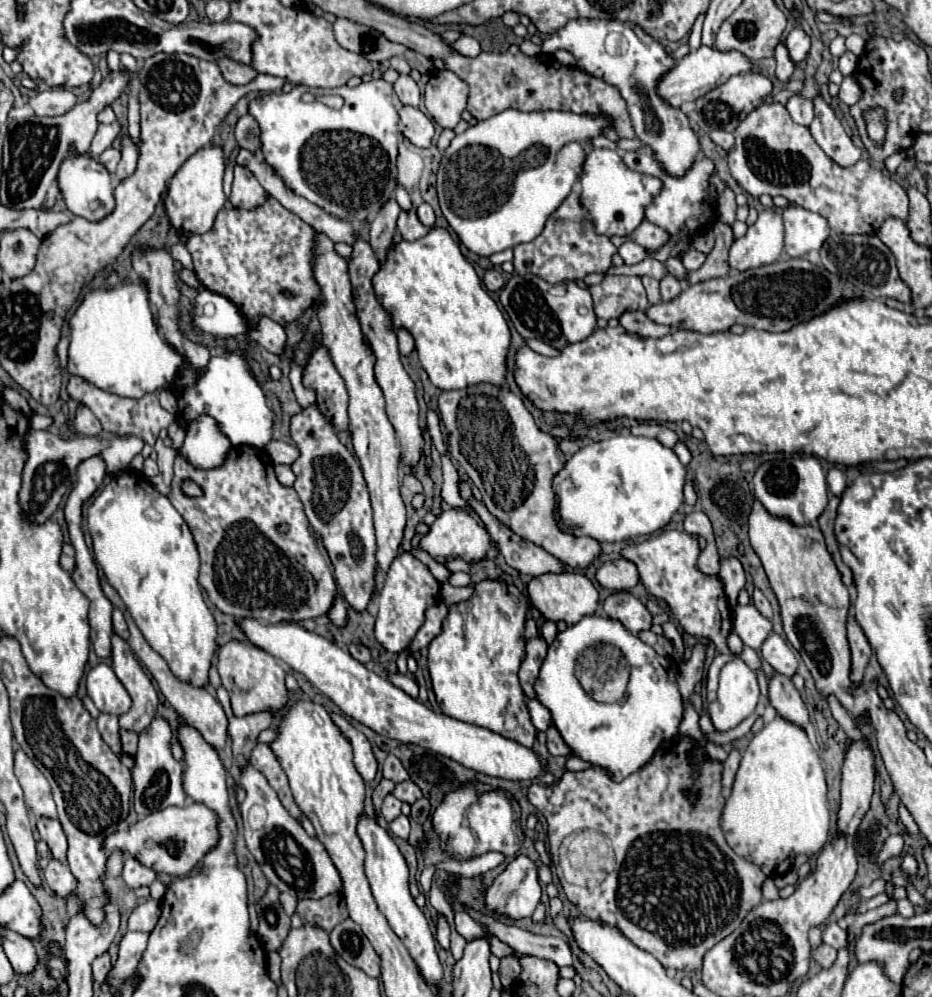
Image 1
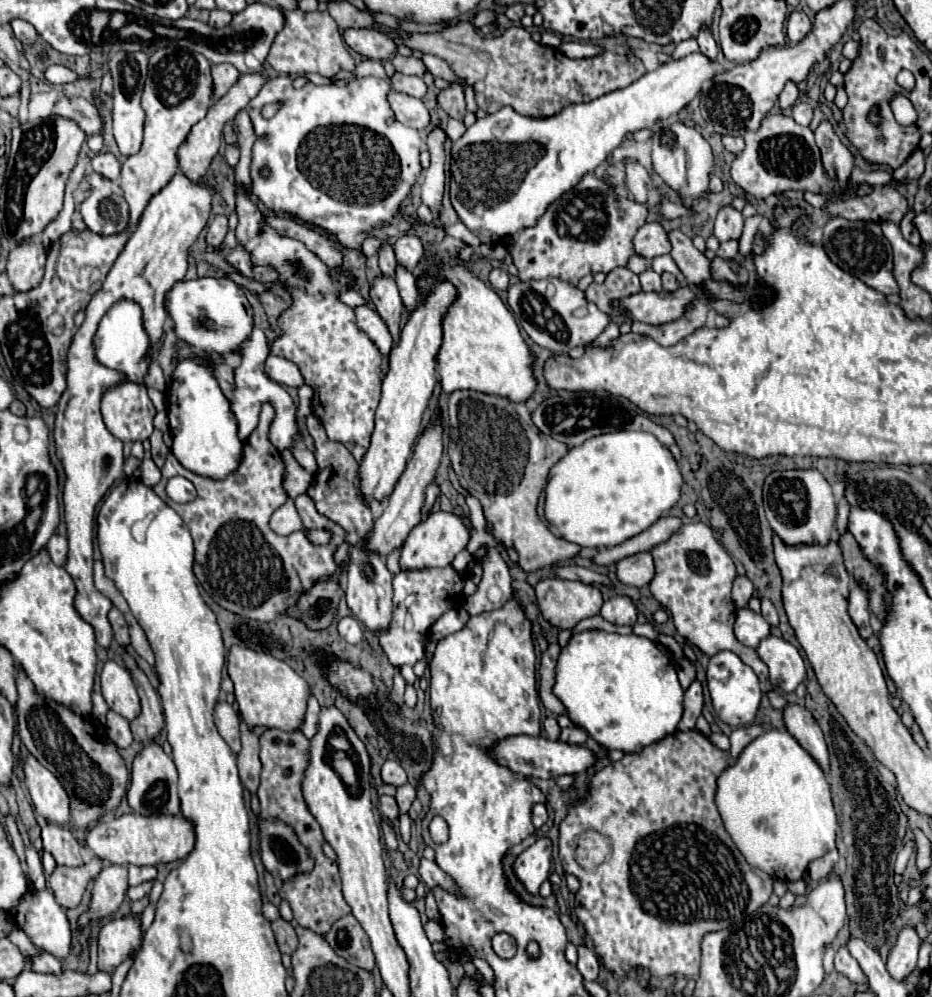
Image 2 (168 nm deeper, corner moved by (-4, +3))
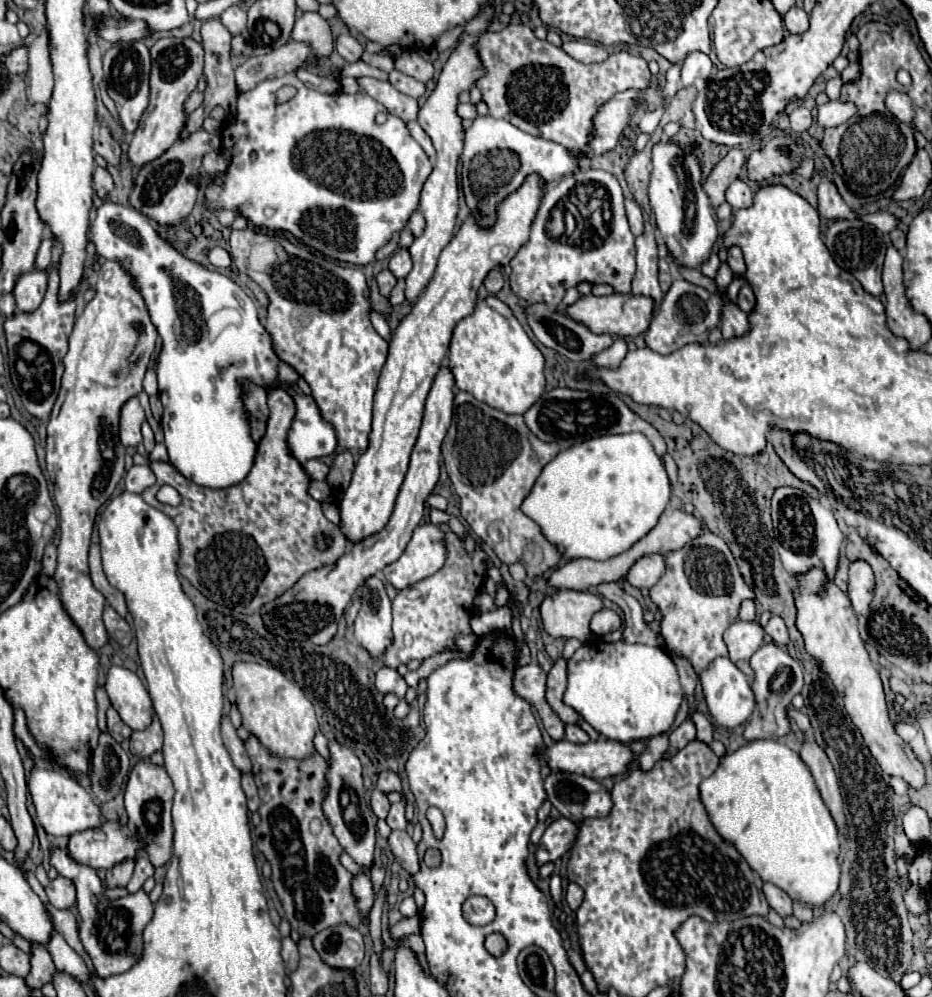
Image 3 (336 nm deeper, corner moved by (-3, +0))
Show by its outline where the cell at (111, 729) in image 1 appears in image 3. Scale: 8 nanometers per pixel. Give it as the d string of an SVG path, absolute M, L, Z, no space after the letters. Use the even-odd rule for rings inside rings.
M109 707L107 709L107 731L111 733L111 737L115 739L115 741L123 741L123 739L129 739L129 735L133 733L123 721L121 721L121 717L119 717L119 713L113 709L113 707Z

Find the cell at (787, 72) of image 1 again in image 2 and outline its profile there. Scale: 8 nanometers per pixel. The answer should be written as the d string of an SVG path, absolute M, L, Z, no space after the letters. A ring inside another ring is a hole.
M786 82L782 94L780 94L780 108L788 108L798 100L798 86L794 82Z

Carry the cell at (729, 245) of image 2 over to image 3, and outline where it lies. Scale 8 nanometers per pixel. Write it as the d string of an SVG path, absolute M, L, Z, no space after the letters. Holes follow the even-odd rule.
M726 262L721 263L718 272L720 272L719 293L709 293L703 287L697 287L685 279L673 281L671 289L667 291L667 295L661 303L661 309L653 315L651 327L647 331L645 343L649 349L653 349L661 355L669 355L689 343L705 343L707 341L707 335L711 333L711 329L715 329L721 321L721 309L723 309L721 293L725 293L727 285L733 279L733 273Z

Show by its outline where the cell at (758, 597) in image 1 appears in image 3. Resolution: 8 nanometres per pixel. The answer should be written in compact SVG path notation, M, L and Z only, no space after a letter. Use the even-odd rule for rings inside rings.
M771 617L771 621L765 625L765 633L771 635L771 639L777 643L777 645L787 645L789 643L789 633L787 633L787 627L783 623L781 617Z

